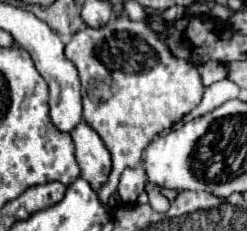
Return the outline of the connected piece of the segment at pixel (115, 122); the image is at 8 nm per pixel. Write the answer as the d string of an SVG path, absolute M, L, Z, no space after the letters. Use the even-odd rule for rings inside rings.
M113 18L103 28L83 28L73 34L71 42L65 46L65 56L75 64L81 78L81 96L83 96L83 120L101 136L103 144L111 152L113 170L107 184L99 190L99 200L107 204L109 196L117 190L117 182L125 168L141 166L141 152L145 146L163 130L169 130L177 120L189 114L203 96L201 76L197 66L175 58L165 42L145 22L131 22L127 18Z

